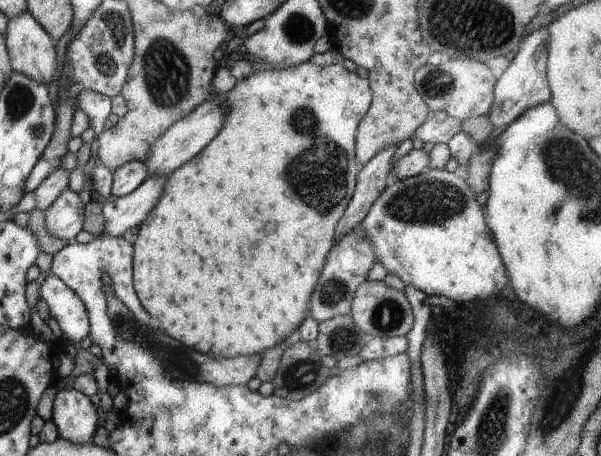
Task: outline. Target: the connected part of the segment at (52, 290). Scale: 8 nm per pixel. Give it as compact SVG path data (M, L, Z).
M49 274L39 288L39 299L46 303L49 315L56 320L63 338L80 342L89 334L89 320L78 295L59 278Z

